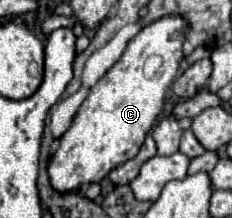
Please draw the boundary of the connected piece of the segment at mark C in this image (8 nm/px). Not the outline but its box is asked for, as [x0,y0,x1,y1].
[48,16,186,192]

